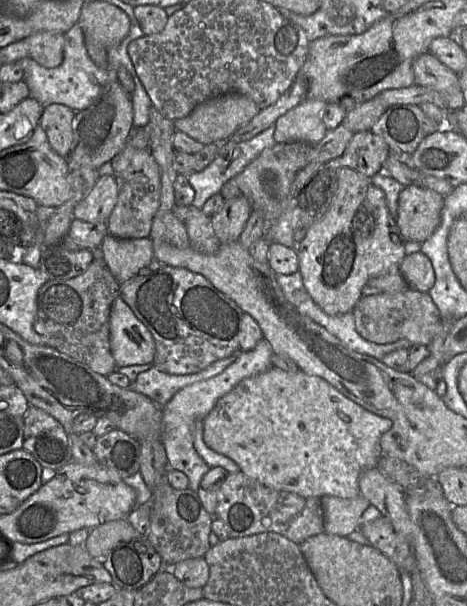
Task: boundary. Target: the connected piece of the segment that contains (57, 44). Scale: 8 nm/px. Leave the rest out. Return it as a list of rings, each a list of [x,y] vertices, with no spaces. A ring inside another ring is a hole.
[[[41,31],[24,38],[29,57],[46,68],[55,68],[63,61],[64,33]]]

